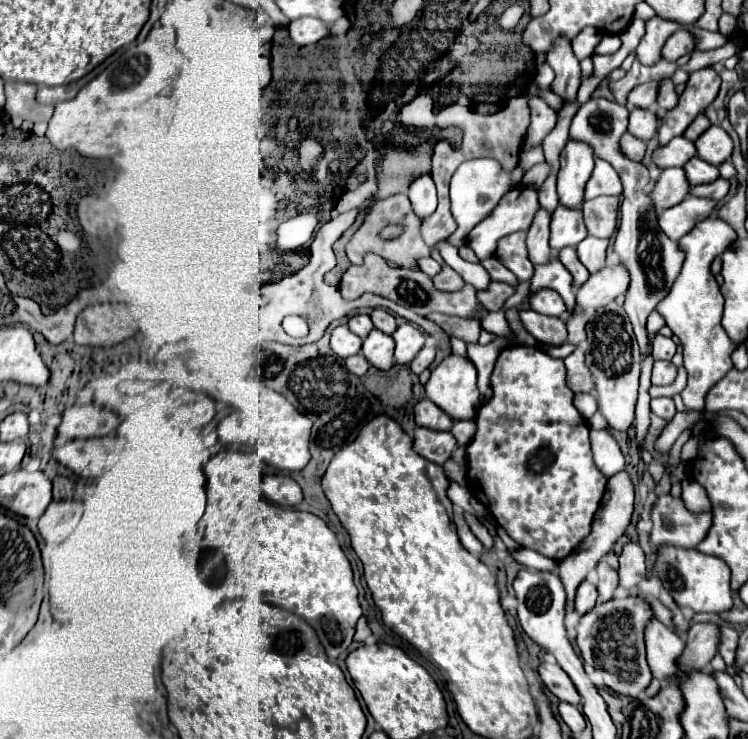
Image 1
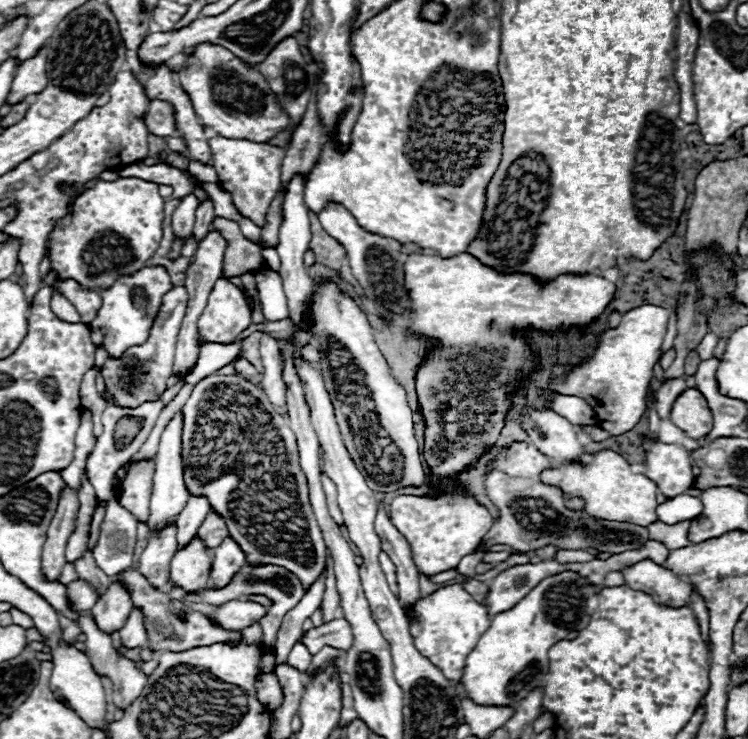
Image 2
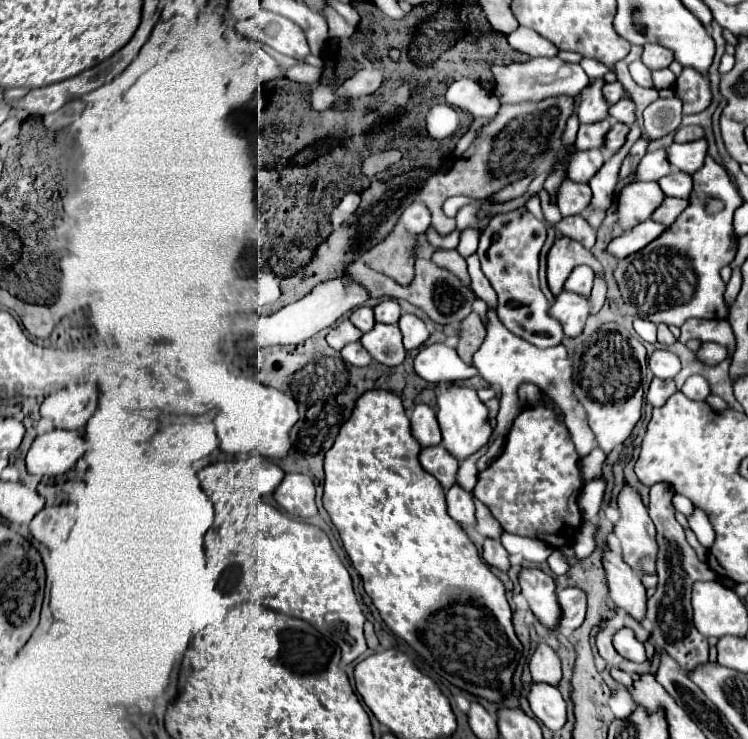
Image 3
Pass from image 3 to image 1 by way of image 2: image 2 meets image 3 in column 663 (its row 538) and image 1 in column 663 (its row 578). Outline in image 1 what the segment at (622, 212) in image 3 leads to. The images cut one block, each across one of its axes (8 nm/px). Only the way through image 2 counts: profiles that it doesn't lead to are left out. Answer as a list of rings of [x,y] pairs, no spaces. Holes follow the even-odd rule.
[[[666,168],[660,174],[654,190],[650,192],[650,196],[654,198],[656,212],[680,204],[682,200],[686,200],[688,194],[690,194],[690,182],[686,180],[684,168]]]

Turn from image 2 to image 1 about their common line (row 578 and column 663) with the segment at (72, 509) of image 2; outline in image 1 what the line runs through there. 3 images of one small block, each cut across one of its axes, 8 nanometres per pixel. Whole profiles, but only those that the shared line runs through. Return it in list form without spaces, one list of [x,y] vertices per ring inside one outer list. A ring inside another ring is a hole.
[[[682,28],[680,32],[674,32],[668,42],[664,44],[664,50],[662,50],[662,56],[664,60],[678,60],[680,56],[684,54],[692,54],[696,50],[696,38],[690,30]]]

